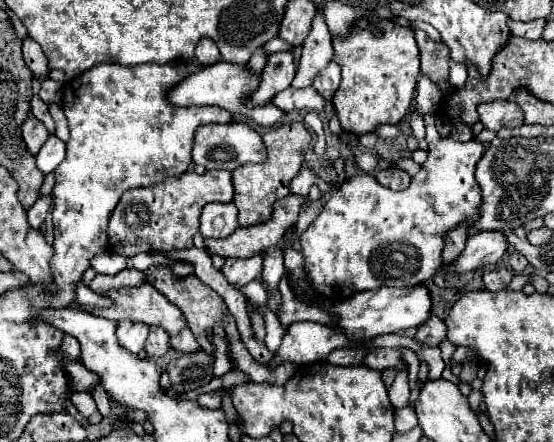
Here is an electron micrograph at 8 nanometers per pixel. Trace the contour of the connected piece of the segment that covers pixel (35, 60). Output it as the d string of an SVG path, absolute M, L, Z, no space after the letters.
M26 38L22 44L22 50L24 50L24 60L26 60L28 68L36 76L44 76L48 72L48 60L46 60L44 52L40 50L40 44L34 42L32 38Z

